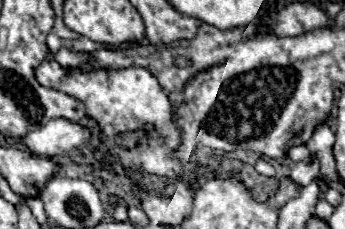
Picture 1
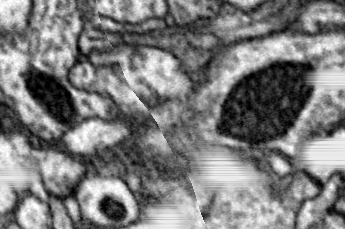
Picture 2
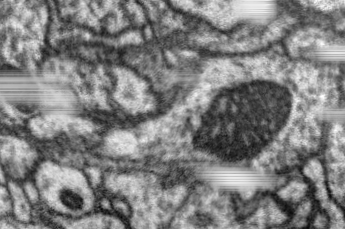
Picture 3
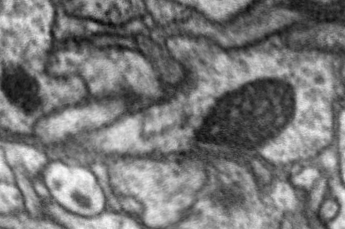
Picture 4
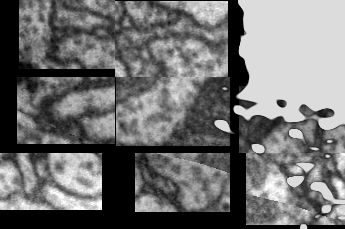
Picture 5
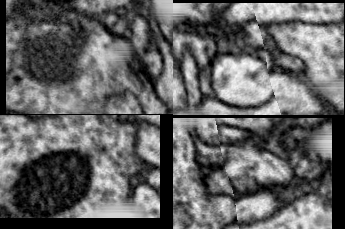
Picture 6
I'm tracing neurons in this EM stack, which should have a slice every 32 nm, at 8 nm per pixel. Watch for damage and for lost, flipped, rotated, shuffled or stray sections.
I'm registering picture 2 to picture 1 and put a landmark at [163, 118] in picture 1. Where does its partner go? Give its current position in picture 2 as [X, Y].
[187, 98]

